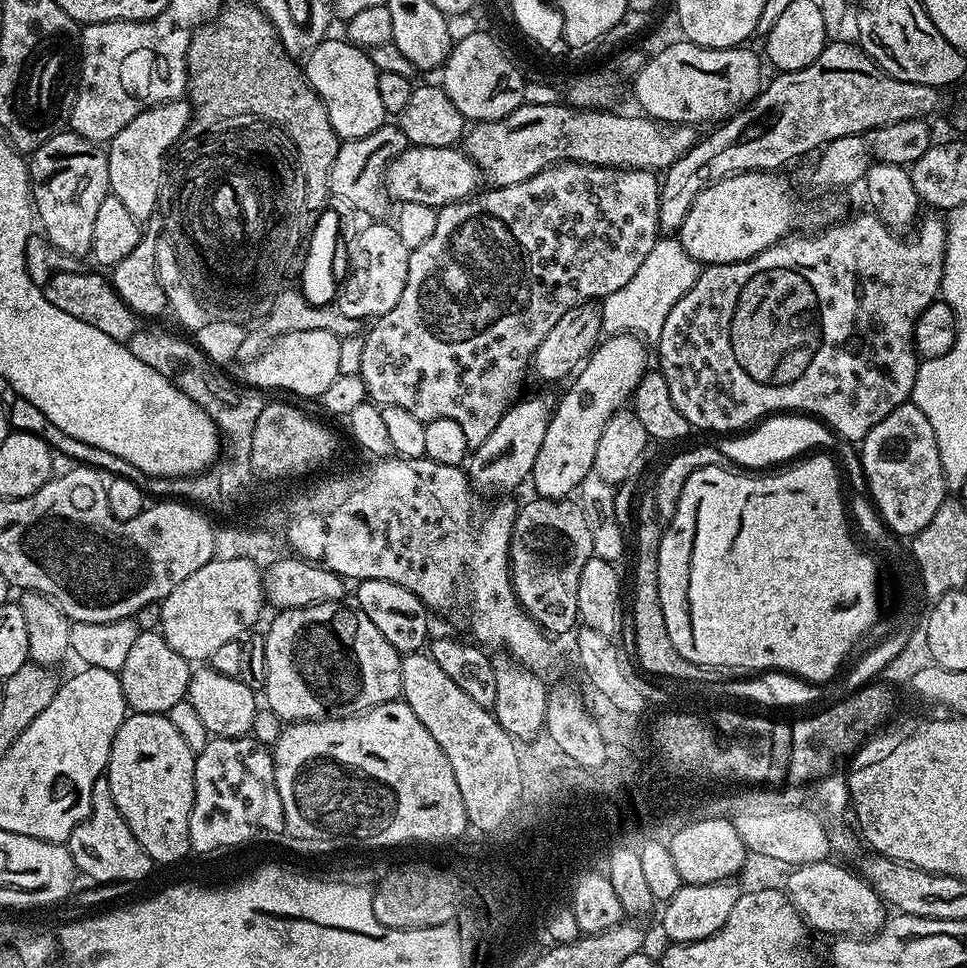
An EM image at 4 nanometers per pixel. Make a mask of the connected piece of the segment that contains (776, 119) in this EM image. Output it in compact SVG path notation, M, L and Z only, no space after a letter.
M837 39L825 44L822 54L818 54L818 58L814 58L810 66L793 72L782 72L773 77L748 107L741 108L719 126L713 127L716 129L709 134L708 140L701 139L681 160L674 162L663 173L658 206L661 233L679 233L682 222L686 222L686 214L690 214L694 198L702 189L708 187L713 178L735 176L737 172L780 170L783 164L788 164L807 152L815 153L838 138L858 136L871 128L881 128L894 122L931 117L931 112L939 110L945 95L941 89L934 86L922 86L918 82L902 82L902 78L894 78L875 64L864 53L863 48L855 43Z

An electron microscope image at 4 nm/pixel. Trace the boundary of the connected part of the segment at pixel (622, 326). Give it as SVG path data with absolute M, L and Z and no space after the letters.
M657 239L654 250L646 254L642 266L622 290L603 297L599 307L601 326L608 336L639 336L645 342L659 341L666 314L674 310L674 302L682 298L698 282L702 271L700 261L696 260L680 245L679 239Z

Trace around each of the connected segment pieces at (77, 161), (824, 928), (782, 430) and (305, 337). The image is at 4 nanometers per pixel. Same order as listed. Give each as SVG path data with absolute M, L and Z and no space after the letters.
M65 130L55 132L49 140L37 143L30 156L28 174L32 178L32 203L48 240L58 250L69 256L83 257L92 247L94 238L94 217L98 215L98 206L102 206L102 198L110 195L108 187L108 153L97 141L82 138L77 132Z
M831 859L810 862L809 864L795 865L787 873L787 880L783 885L783 891L788 894L788 901L798 910L798 914L808 925L813 933L829 932L829 937L838 936L873 936L880 930L886 919L886 905L881 900L872 885L864 879L863 875L851 872L840 864L832 864Z
M781 413L765 417L748 431L723 437L718 447L725 459L744 470L766 470L828 446L836 436L823 421L803 413Z
M298 330L285 336L278 336L265 347L262 355L243 365L245 385L259 390L281 388L284 392L293 392L296 396L323 397L326 386L341 375L340 368L341 337L330 330Z

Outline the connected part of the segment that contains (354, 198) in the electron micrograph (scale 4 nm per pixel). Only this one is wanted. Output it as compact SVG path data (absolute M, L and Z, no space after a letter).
M386 122L374 134L366 138L354 138L341 143L338 154L334 154L334 166L330 166L327 191L345 200L352 208L365 212L368 218L384 218L390 205L386 187L388 168L409 147L406 134L395 123Z

